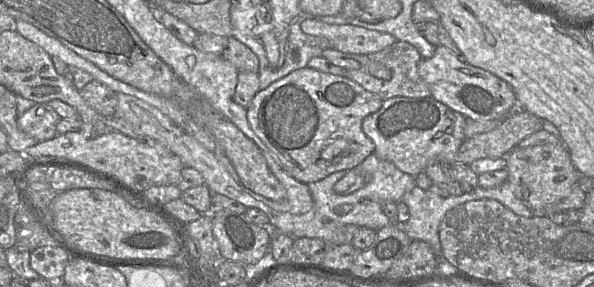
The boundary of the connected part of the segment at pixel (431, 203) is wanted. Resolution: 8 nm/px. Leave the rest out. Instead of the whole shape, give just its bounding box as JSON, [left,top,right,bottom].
[307,153,534,264]

